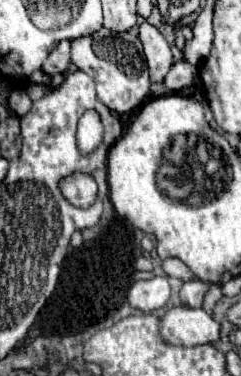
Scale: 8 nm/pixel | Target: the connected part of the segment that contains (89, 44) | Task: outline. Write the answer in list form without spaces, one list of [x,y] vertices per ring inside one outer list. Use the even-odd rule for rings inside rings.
[[[101,28],[95,34],[75,38],[71,42],[71,62],[85,74],[93,76],[93,80],[97,84],[97,98],[109,110],[113,110],[117,114],[131,112],[151,92],[151,78],[149,78],[149,68],[147,68],[147,62],[143,56],[143,46],[141,46],[141,40],[131,32],[113,34],[111,30]],[[115,40],[121,40],[121,64],[119,64],[119,52],[115,48]],[[135,60],[137,60],[137,74],[135,74]]]

